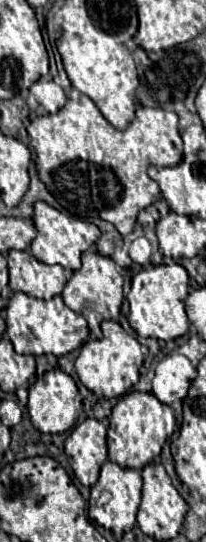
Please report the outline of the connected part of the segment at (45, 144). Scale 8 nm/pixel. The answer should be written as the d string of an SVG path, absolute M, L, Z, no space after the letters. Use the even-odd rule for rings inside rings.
M75 89L68 94L67 104L57 114L45 114L35 118L27 132L29 142L37 154L35 166L39 172L41 182L47 186L47 190L55 196L55 200L73 216L87 220L87 218L103 218L111 222L123 236L133 232L133 224L137 220L139 210L153 204L159 196L159 186L147 176L147 168L151 164L155 166L175 166L183 158L183 140L177 126L177 114L165 112L161 108L145 108L137 106L135 120L125 128L117 130L113 128L95 102L89 96L81 96Z

